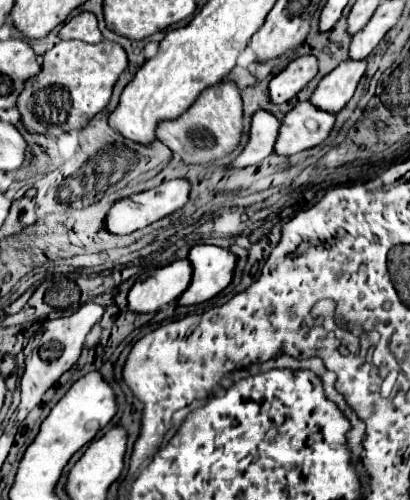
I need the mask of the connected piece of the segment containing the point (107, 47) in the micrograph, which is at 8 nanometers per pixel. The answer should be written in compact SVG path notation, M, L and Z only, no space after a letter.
M108 39L94 45L84 41L56 43L46 51L42 71L26 81L18 97L16 107L20 111L20 123L34 135L44 135L52 125L62 131L84 129L88 121L108 105L112 89L126 65L126 51Z

